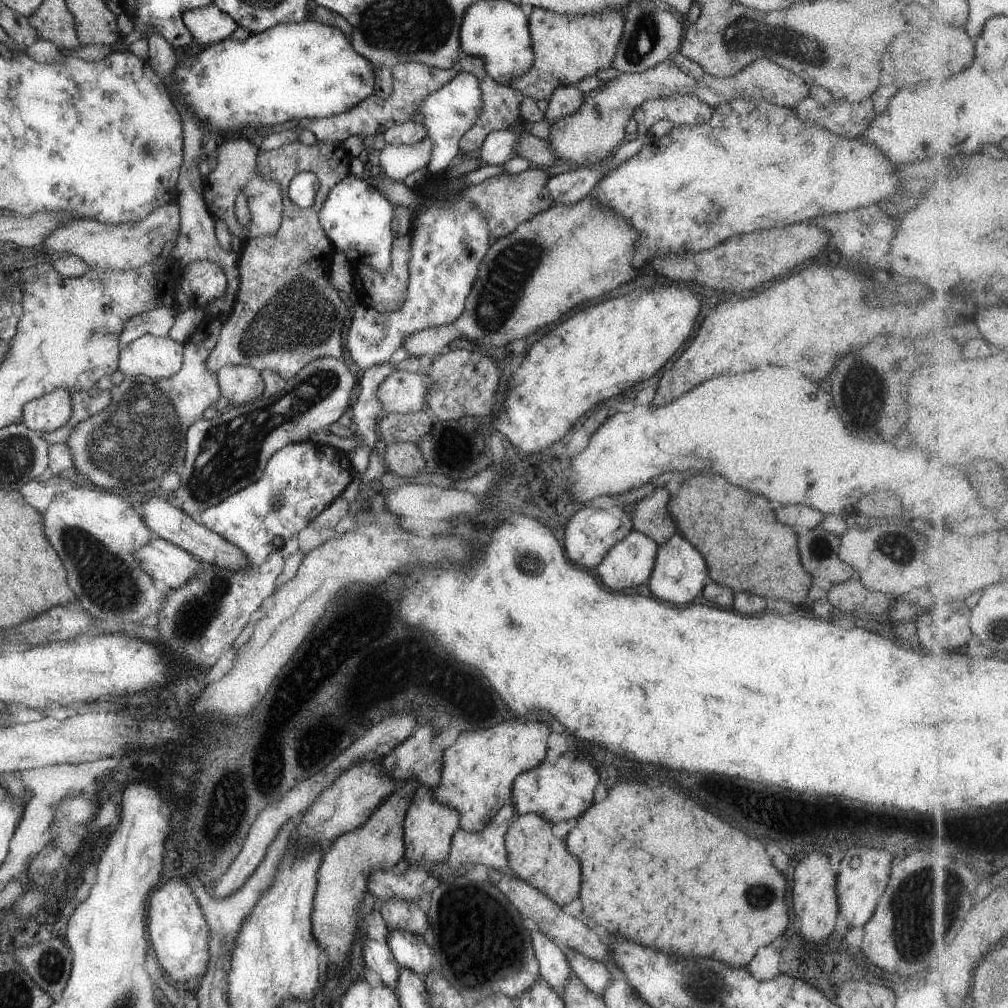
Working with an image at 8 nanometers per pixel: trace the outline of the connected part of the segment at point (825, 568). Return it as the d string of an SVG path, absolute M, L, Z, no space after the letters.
M820 527L797 534L800 564L809 576L818 577L833 584L850 578L849 567L838 556L840 536Z

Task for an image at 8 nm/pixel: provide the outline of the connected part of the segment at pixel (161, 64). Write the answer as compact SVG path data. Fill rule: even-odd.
M151 29L151 34L147 34L145 39L148 45L146 62L163 81L163 84L167 82L167 76L169 80L173 80L171 74L178 63L173 48L155 32L155 29Z

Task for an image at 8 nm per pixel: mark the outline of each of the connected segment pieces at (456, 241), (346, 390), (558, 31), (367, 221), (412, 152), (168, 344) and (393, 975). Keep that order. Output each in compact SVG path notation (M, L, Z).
M446 172L428 174L419 185L410 191L423 200L425 206L421 210L417 208L415 214L411 213L409 218L409 260L407 260L408 284L405 292L405 300L401 302L399 310L393 312L379 313L369 310L363 305L354 306L355 312L351 320L351 326L345 334L345 346L347 356L359 367L360 372L366 369L381 365L389 361L391 354L405 340L407 334L433 328L433 326L445 326L456 320L463 311L465 298L473 288L473 282L477 275L481 258L485 256L490 248L489 228L485 221L485 216L481 216L481 210L475 204L471 204L465 196L469 190L469 185L460 189L454 189L451 184L452 179Z
M325 356L303 366L293 378L289 378L278 396L258 397L243 405L235 405L231 410L219 414L211 420L197 420L186 429L184 435L184 454L182 465L176 471L179 475L179 488L169 496L181 501L180 509L190 517L200 514L209 506L222 502L231 494L243 489L257 480L275 450L287 444L310 441L310 435L318 430L327 429L335 423L349 406L351 389L356 382L342 360Z
M533 7L528 17L533 62L523 76L509 84L523 97L548 101L559 86L575 84L584 77L593 77L598 70L611 67L621 39L625 13L621 8L601 10L597 14L560 14Z
M353 175L337 182L317 210L319 226L334 249L341 252L352 265L361 264L377 274L385 274L390 270L390 247L394 240L391 231L392 216L393 206L377 189Z
M425 136L415 146L385 145L379 152L379 175L386 176L391 181L402 182L414 171L426 167L431 153L431 140Z
M145 334L118 353L117 370L123 376L169 378L181 368L184 344Z
M368 936L364 939L362 941L364 965L379 976L379 980L383 985L393 990L400 966L396 963L389 947L385 943L376 942Z

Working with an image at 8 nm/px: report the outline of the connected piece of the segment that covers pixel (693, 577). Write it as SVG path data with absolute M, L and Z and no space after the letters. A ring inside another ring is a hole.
M677 532L658 546L657 555L648 579L650 594L668 604L689 604L702 592L708 581L708 568L699 552Z

